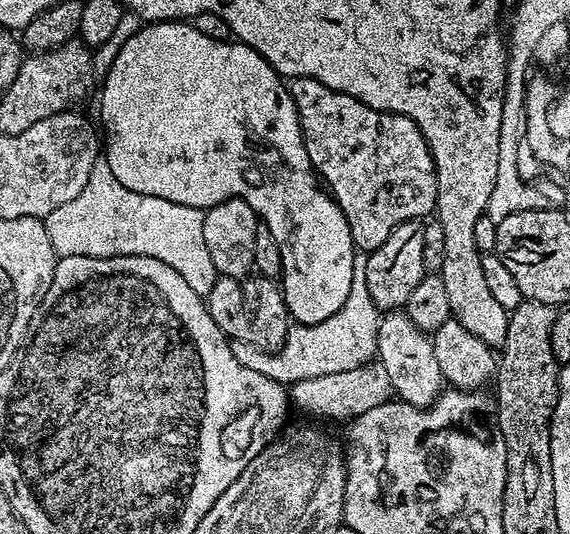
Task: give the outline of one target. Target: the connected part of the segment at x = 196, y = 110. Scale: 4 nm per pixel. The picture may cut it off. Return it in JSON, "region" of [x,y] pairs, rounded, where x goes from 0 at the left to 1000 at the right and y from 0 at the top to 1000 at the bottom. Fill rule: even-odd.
{"region":[[[263,41],[244,52],[239,64],[232,64],[232,71],[218,79],[218,86],[211,86],[204,116],[196,116],[184,142],[177,144],[175,165],[177,157],[179,225],[186,230],[182,296],[189,311],[196,311],[196,326],[204,326],[204,341],[211,341],[211,348],[225,348],[225,356],[239,356],[239,363],[247,367],[288,371],[295,378],[316,378],[316,386],[337,386],[356,393],[395,375],[435,378],[435,386],[442,386],[442,393],[453,403],[454,414],[470,423],[491,468],[495,485],[491,534],[495,532],[495,562],[502,567],[500,582],[507,597],[533,609],[558,607],[596,581],[611,558],[612,545],[618,543],[619,517],[625,511],[621,500],[625,466],[618,453],[618,431],[611,431],[611,408],[604,408],[586,369],[577,358],[561,350],[560,331],[540,296],[540,281],[533,281],[533,258],[507,163],[461,105],[449,101],[449,94],[423,79],[365,71],[360,64],[351,64],[351,56],[344,56],[333,41]]]}

